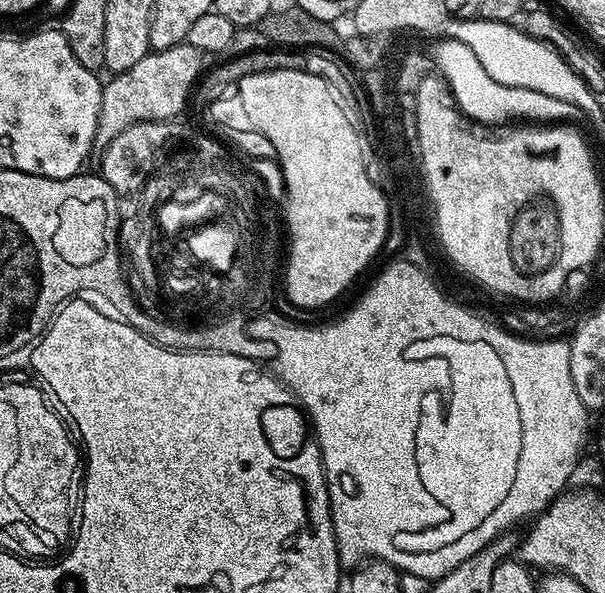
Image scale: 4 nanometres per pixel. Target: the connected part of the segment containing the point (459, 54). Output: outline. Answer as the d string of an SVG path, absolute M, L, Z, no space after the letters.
M443 39L436 44L438 45L430 54L434 58L437 70L450 86L457 108L463 110L473 121L479 121L480 124L503 124L522 120L540 123L567 121L566 119L583 120L581 109L572 103L529 88L507 87L506 84L490 78L474 53L470 51L470 47L466 47L465 44L458 43L457 40Z

